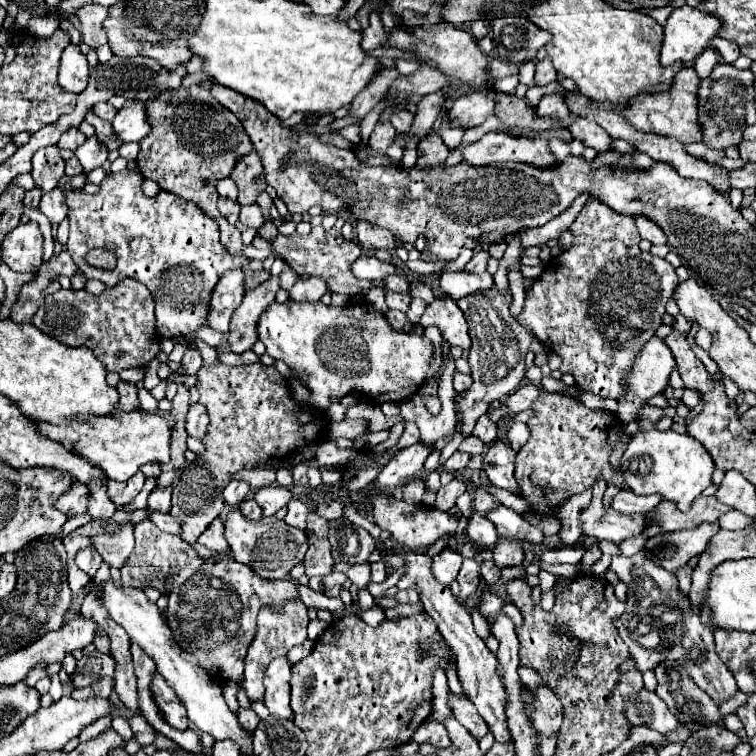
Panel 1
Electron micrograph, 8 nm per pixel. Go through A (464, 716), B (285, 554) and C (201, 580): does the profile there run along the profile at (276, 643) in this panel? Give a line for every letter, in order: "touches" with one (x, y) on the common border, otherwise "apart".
A: apart
B: apart
C: touches (256, 629)

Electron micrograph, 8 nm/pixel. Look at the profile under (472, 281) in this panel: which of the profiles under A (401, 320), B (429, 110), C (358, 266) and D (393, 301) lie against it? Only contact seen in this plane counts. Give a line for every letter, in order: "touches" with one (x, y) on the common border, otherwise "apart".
A: apart
B: apart
C: apart
D: apart

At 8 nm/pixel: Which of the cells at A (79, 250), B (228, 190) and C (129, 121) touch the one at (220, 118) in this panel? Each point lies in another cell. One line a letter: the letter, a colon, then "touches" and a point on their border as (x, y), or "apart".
A: touches (209, 216)
B: touches (216, 183)
C: touches (149, 124)

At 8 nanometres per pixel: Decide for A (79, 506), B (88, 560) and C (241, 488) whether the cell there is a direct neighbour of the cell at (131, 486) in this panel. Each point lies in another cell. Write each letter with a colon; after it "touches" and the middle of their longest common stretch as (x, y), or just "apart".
A: apart
B: apart
C: apart

